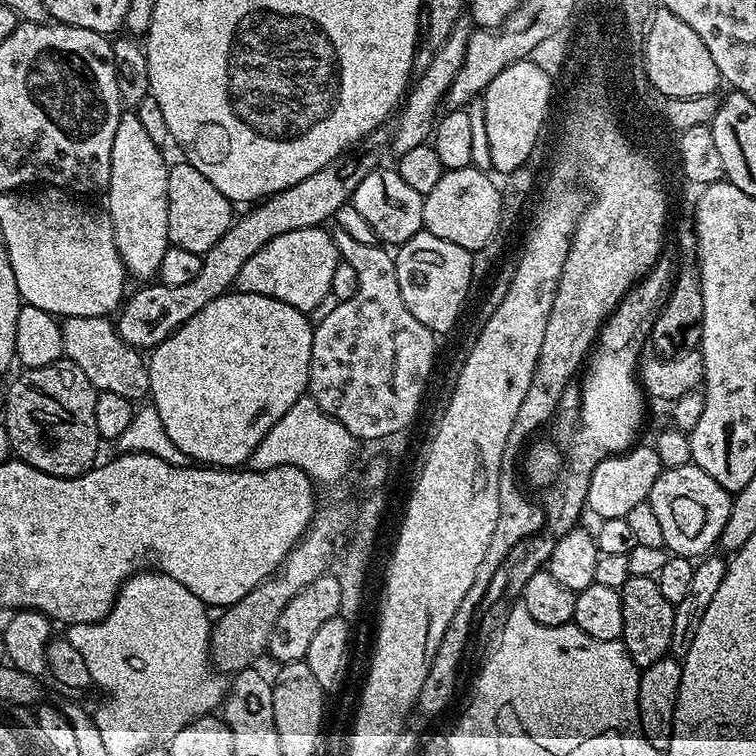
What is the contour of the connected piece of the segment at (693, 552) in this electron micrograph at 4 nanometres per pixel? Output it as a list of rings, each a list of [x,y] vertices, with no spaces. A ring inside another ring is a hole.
[[[693,463],[661,471],[648,503],[661,523],[665,549],[694,560],[707,555],[718,543],[730,514],[733,497],[710,475]],[[713,546],[713,548],[711,548]]]

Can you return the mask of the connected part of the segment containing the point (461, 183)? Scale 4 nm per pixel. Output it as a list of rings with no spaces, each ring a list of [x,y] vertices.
[[[475,166],[445,170],[434,190],[424,197],[423,231],[434,234],[434,238],[454,242],[454,246],[462,246],[470,253],[486,246],[499,230],[499,212],[502,210],[500,188],[497,181],[492,181],[488,175],[485,169]]]

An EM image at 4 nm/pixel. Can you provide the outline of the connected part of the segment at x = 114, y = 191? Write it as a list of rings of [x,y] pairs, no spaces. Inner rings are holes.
[[[123,111],[114,132],[106,212],[112,220],[115,244],[118,246],[125,271],[131,277],[133,275],[142,278],[141,280],[150,280],[157,275],[162,257],[170,247],[168,242],[170,166],[162,152],[163,149],[152,142],[150,134],[143,129],[135,111]]]

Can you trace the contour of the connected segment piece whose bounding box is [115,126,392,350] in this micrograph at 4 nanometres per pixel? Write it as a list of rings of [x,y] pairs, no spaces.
[[[391,127],[376,128],[369,136],[363,136],[358,143],[353,144],[347,152],[334,158],[334,162],[322,166],[318,174],[310,174],[310,178],[302,178],[302,182],[253,203],[244,210],[249,212],[244,212],[241,216],[239,213],[226,230],[226,234],[222,234],[222,238],[214,242],[210,251],[203,253],[202,270],[198,270],[198,278],[194,278],[194,282],[186,282],[186,286],[166,286],[159,282],[148,282],[143,285],[145,288],[138,289],[133,296],[131,293],[119,309],[120,320],[115,321],[125,344],[137,350],[156,348],[177,328],[194,318],[194,314],[198,314],[202,306],[214,302],[214,298],[229,291],[236,283],[238,270],[246,266],[246,258],[262,250],[262,246],[266,246],[270,238],[278,238],[278,234],[290,234],[290,230],[306,230],[327,225],[335,217],[336,211],[351,201],[354,190],[358,190],[358,182],[362,182],[366,174],[381,167],[382,152],[389,149],[391,141]]]

